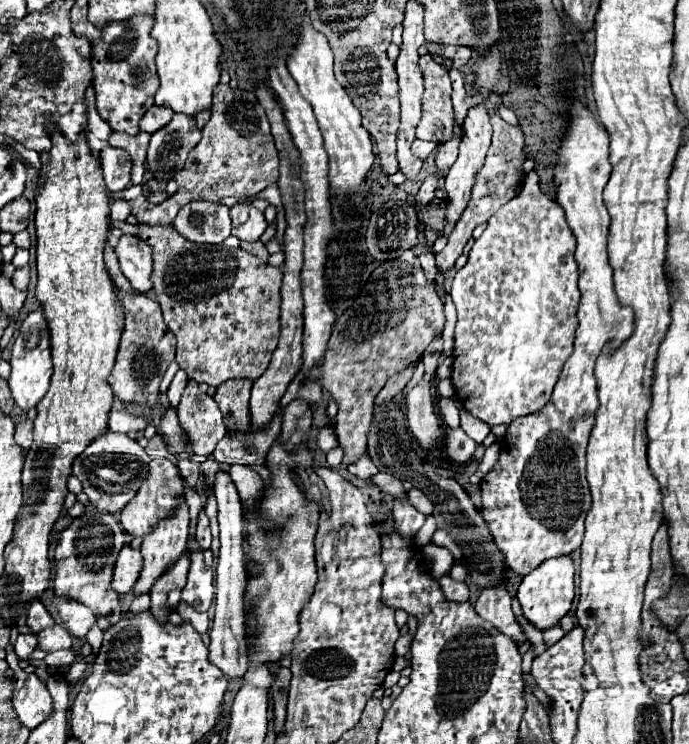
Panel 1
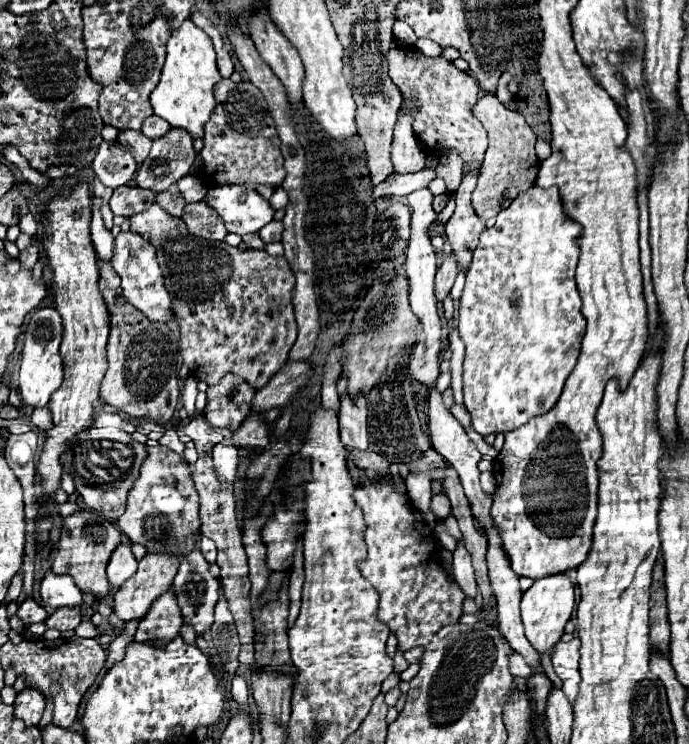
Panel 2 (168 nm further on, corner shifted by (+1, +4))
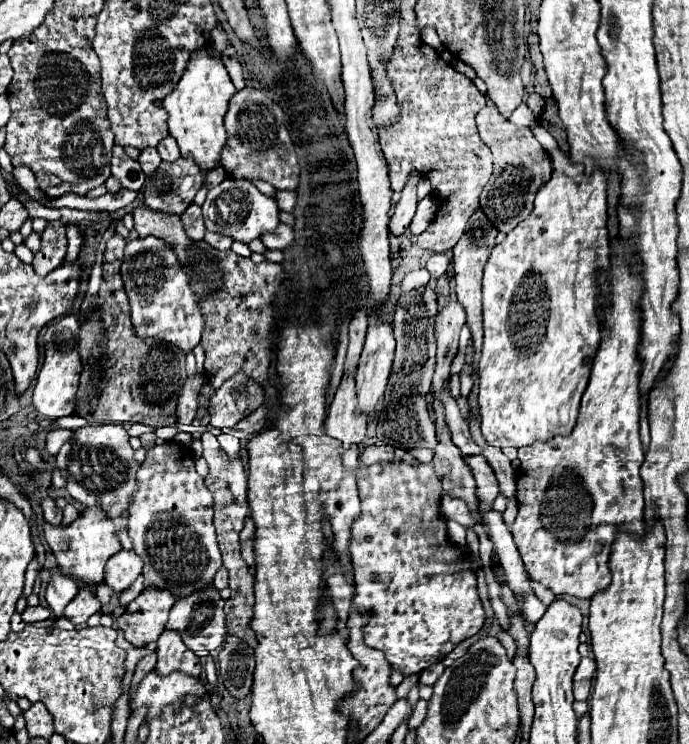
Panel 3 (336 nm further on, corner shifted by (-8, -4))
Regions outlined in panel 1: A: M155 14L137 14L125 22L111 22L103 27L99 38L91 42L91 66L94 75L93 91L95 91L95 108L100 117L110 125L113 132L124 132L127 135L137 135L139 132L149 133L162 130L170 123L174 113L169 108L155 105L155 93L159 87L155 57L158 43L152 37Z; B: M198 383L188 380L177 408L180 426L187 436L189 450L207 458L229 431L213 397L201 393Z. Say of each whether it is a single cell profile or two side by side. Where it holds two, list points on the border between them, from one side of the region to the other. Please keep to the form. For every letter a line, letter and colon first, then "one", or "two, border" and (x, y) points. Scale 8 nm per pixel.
A: two, border (154, 103), (139, 120), (139, 131)
B: one

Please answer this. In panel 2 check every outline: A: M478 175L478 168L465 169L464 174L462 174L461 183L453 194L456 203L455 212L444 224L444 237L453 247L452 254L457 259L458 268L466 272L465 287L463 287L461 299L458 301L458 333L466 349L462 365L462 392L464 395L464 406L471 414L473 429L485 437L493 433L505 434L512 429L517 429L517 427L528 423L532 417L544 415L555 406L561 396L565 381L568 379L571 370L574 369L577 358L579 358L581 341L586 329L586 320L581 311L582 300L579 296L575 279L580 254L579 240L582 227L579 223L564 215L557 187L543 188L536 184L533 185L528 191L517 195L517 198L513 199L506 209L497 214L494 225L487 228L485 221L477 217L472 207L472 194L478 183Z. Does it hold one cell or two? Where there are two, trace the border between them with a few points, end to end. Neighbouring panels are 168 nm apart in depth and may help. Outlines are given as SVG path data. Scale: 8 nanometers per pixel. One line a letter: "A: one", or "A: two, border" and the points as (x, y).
A: two, border (486, 227), (478, 236), (476, 246), (471, 253), (470, 263), (465, 271)

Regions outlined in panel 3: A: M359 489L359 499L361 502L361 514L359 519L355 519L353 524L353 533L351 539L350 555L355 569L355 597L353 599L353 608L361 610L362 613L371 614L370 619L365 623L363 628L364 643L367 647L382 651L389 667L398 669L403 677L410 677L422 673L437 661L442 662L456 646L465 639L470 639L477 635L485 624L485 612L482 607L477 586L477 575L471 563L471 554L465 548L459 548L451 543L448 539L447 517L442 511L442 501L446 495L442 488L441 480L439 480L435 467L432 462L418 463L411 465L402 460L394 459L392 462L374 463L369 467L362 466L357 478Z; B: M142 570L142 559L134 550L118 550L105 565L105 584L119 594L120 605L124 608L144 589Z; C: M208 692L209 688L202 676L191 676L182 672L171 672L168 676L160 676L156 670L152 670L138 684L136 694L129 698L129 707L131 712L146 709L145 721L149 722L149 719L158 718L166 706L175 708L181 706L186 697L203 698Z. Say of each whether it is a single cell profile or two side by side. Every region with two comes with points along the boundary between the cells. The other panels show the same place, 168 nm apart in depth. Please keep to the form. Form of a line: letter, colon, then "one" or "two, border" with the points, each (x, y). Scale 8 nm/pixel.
A: one
B: two, border (141, 572), (131, 584), (119, 594)
C: one

